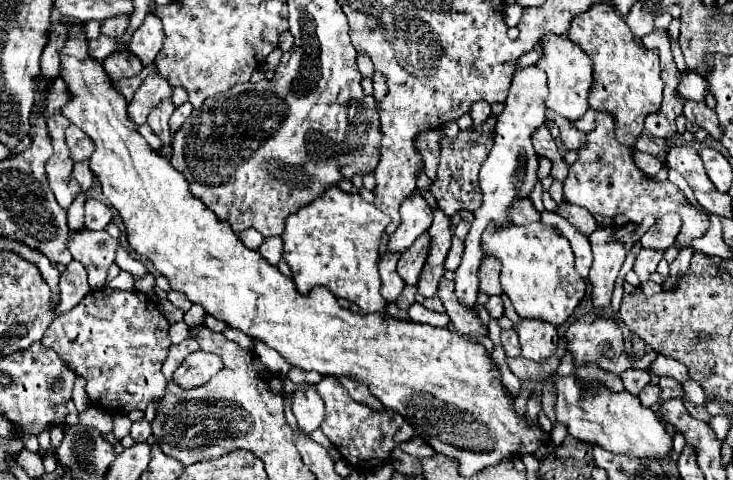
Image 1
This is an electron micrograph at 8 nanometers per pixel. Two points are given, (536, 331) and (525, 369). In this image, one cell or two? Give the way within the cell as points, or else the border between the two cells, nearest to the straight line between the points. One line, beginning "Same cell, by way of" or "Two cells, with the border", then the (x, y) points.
Two cells, with the border (521, 355), (526, 359), (534, 360), (536, 362), (540, 362), (545, 358), (549, 358), (557, 352), (559, 338)

